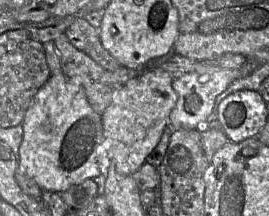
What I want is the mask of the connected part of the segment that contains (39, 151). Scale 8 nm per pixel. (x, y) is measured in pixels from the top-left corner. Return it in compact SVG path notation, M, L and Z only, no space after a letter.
M52 75L39 89L21 126L23 139L18 150L17 171L32 179L42 190L61 193L86 179L104 174L105 142L101 115L89 104L83 87L71 82L65 75Z

